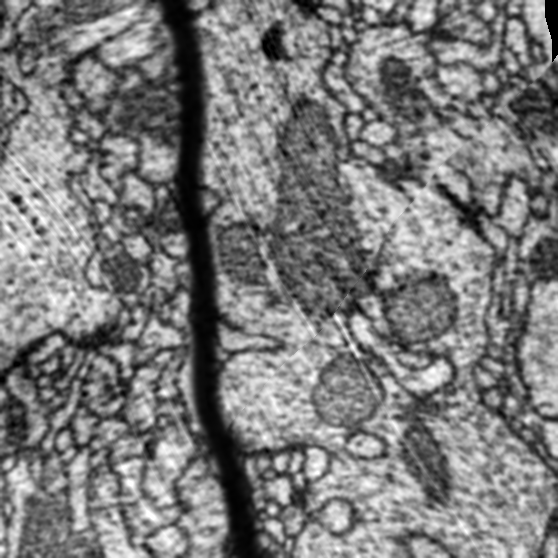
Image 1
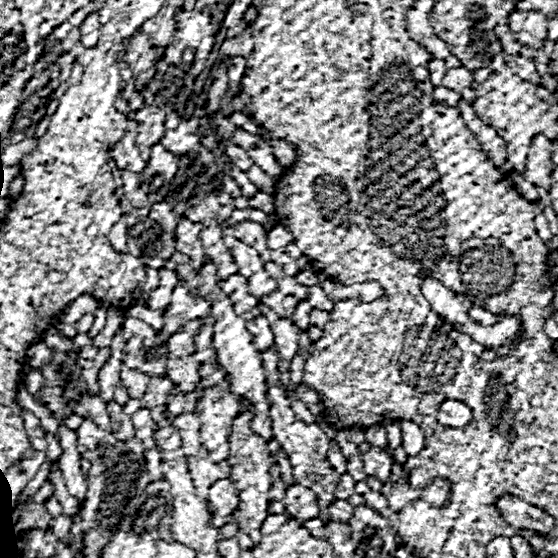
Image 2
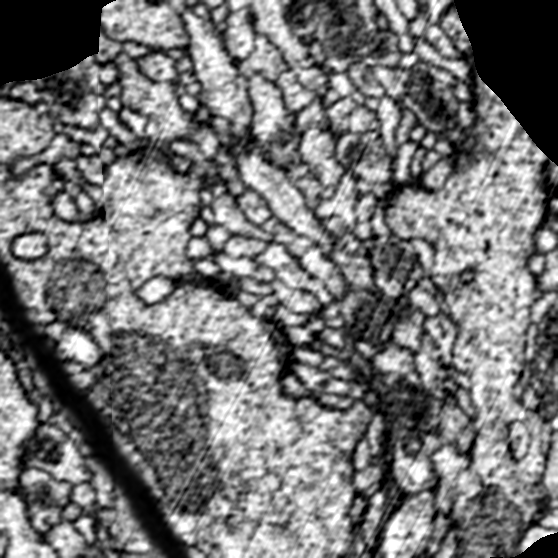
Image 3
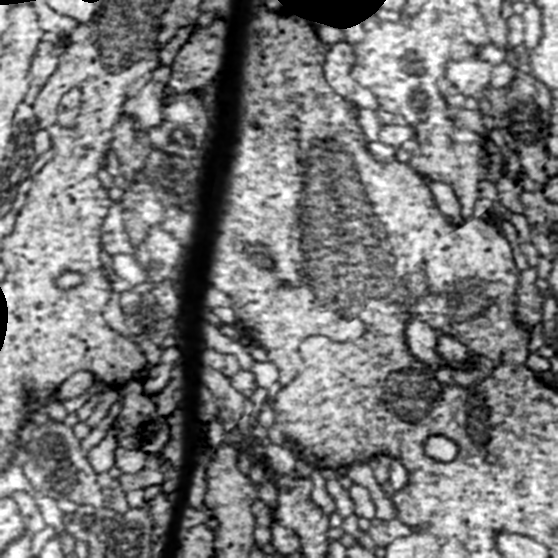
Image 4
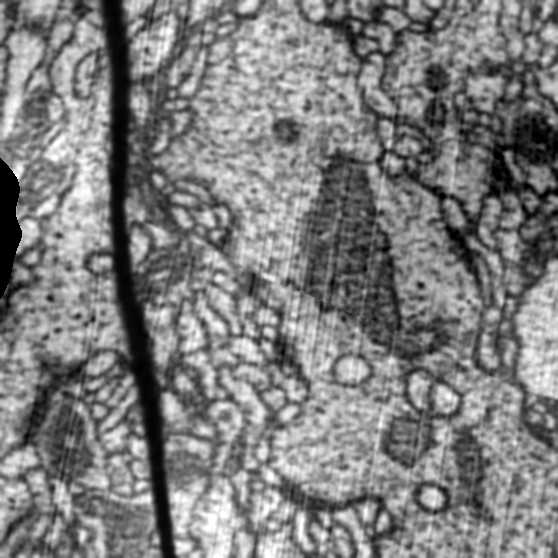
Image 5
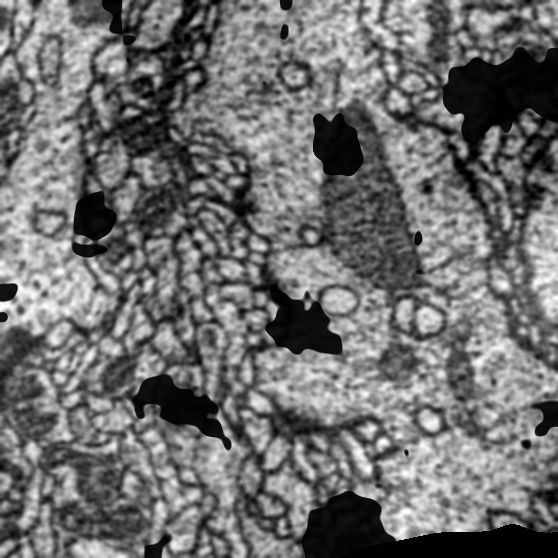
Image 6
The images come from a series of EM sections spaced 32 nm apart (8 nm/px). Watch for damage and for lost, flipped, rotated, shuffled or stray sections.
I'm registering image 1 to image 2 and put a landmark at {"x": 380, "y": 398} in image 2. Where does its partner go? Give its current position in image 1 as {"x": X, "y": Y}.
{"x": 290, "y": 425}

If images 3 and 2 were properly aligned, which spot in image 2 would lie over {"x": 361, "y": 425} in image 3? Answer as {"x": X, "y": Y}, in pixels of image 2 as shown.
{"x": 229, "y": 95}

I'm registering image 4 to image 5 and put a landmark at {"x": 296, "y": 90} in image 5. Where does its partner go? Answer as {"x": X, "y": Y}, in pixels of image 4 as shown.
{"x": 265, "y": 83}

